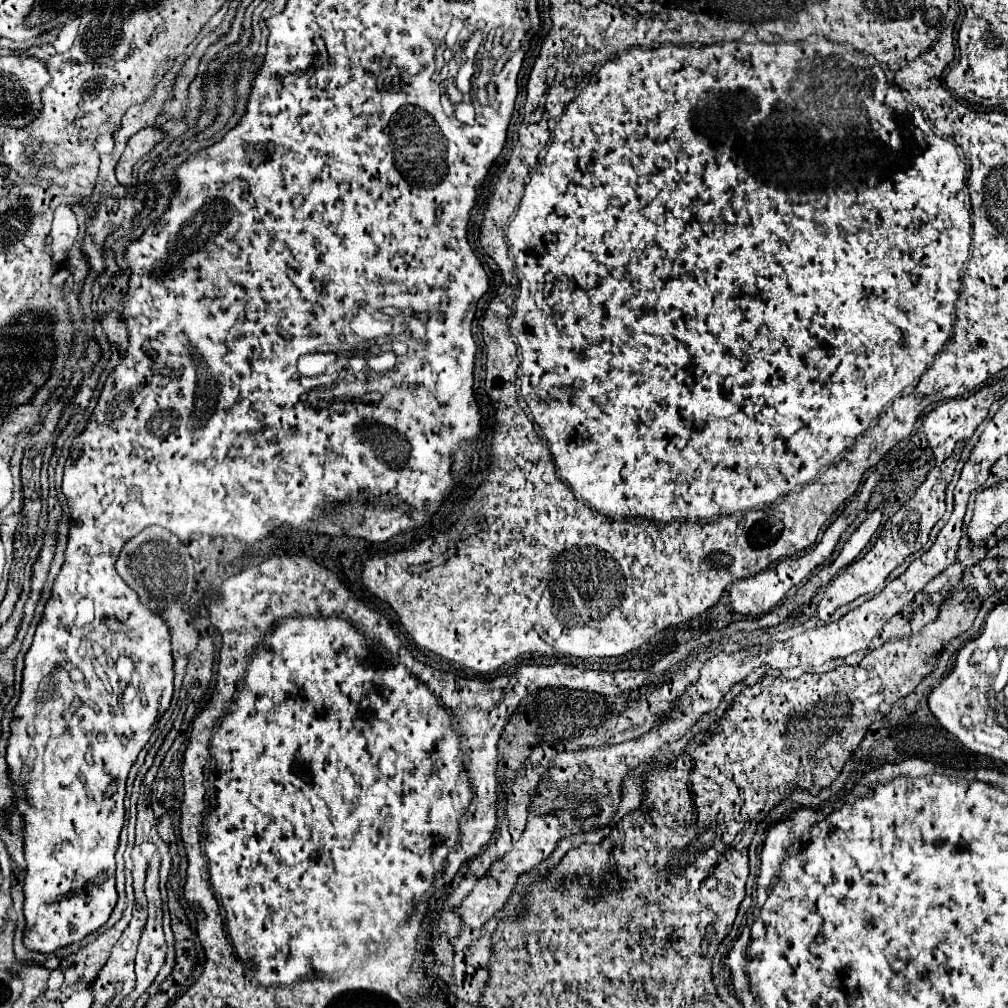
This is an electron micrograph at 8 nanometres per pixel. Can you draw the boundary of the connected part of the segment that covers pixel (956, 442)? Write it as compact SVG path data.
M991 386L987 388L981 388L977 390L975 394L967 396L967 398L955 398L955 400L949 400L941 406L937 406L935 410L927 412L925 414L925 420L923 420L923 432L927 436L927 442L931 446L931 450L935 452L935 460L943 466L953 462L953 470L959 462L959 452L961 452L961 446L965 444L967 438L973 436L975 428L983 422L983 418L987 416L990 406L995 402L995 400L983 400L983 396L999 396L997 390L993 390Z

